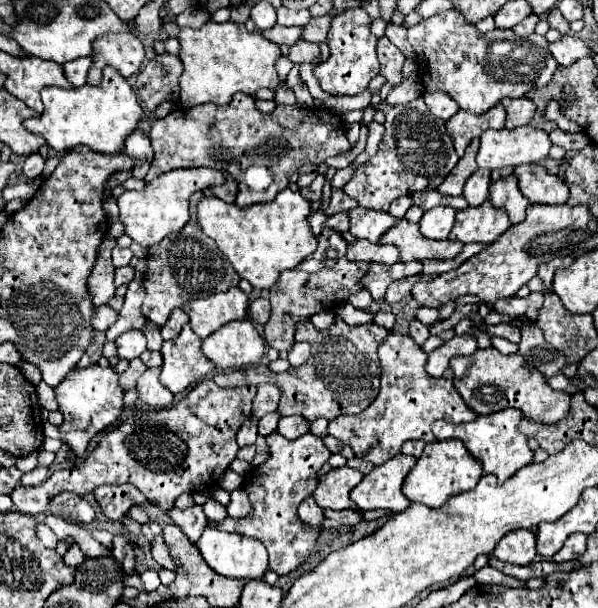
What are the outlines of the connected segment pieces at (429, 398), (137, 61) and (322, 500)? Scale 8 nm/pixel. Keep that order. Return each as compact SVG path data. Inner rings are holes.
M391 332L391 336L379 346L379 360L381 360L381 390L379 396L375 398L375 402L357 415L341 414L329 422L329 434L335 436L337 440L349 444L355 452L355 458L359 460L367 460L371 464L383 464L389 458L397 456L401 452L401 446L405 440L419 440L423 438L425 442L437 442L437 438L431 434L431 424L435 420L447 420L451 424L463 424L463 422L471 422L475 418L475 412L469 410L463 402L463 398L459 398L459 394L453 388L453 374L451 370L447 370L441 378L431 378L425 372L425 362L427 362L427 354L409 338L409 336L399 336L397 332Z
M111 32L93 42L93 64L87 72L87 84L95 86L101 80L103 66L113 66L121 76L131 78L143 64L145 50L141 40L131 32Z
M349 466L333 468L323 478L319 478L319 484L313 496L321 508L331 508L331 510L355 508L355 502L349 498L349 492L361 480L363 480L363 474L355 468L349 468Z

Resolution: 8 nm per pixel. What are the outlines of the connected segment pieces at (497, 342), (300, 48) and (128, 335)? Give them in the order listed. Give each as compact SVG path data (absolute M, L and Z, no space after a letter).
M491 336L491 346L497 348L501 354L511 354L511 352L517 352L517 344L505 340L505 338L499 338L499 336Z
M299 40L295 46L289 48L289 60L293 64L303 64L303 62L313 62L315 58L319 58L319 46L313 42L305 42Z
M129 330L115 340L119 360L133 360L145 352L145 336L139 330Z

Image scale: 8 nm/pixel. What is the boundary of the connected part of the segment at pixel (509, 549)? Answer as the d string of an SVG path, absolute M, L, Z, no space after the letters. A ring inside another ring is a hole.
M515 530L505 534L495 550L493 556L503 560L503 562L511 562L517 566L527 566L533 562L533 558L537 556L535 550L535 534L531 530Z

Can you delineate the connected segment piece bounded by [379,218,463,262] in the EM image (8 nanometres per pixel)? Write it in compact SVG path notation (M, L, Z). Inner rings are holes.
M405 218L399 220L383 238L379 238L379 244L393 244L401 252L401 262L409 260L425 260L425 258L455 258L463 244L461 242L449 242L449 240L427 240L419 232L419 224L407 222Z

